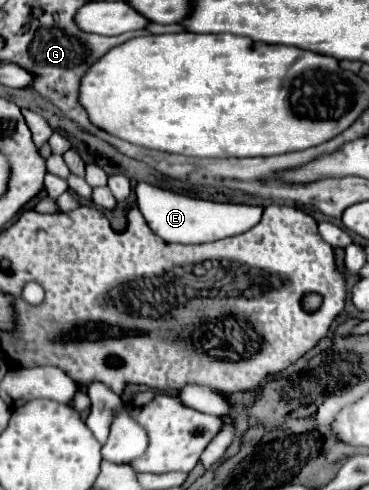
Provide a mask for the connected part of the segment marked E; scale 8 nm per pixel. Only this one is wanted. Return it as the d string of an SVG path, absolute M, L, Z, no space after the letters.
M140 182L136 186L136 202L150 230L154 230L154 234L158 234L162 240L178 242L178 244L206 244L228 236L236 236L256 226L262 216L260 206L218 204L208 200L196 200L196 198L188 198L182 194L156 188L146 182Z

